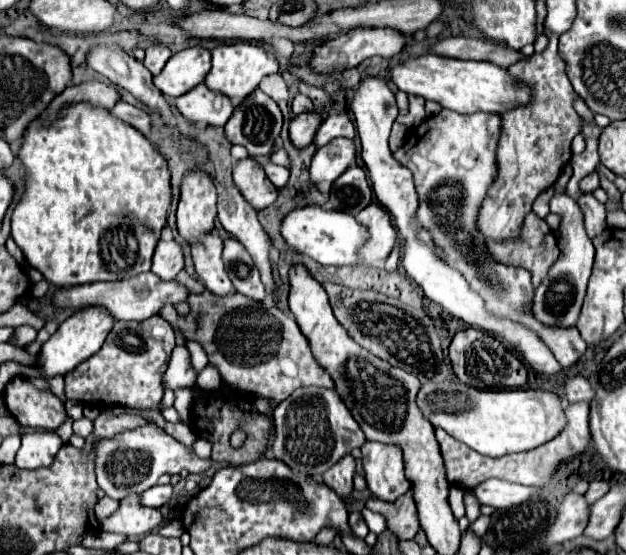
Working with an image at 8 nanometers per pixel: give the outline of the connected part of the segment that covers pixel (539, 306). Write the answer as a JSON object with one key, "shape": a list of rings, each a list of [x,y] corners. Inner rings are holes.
{"shape":[[[554,194],[550,200],[550,212],[556,212],[562,216],[560,228],[562,236],[558,240],[560,246],[560,258],[550,268],[546,280],[540,284],[534,296],[534,318],[550,328],[576,328],[576,322],[580,318],[582,302],[586,296],[586,284],[592,272],[594,264],[594,246],[592,240],[582,230],[582,212],[574,200],[566,194]]]}

